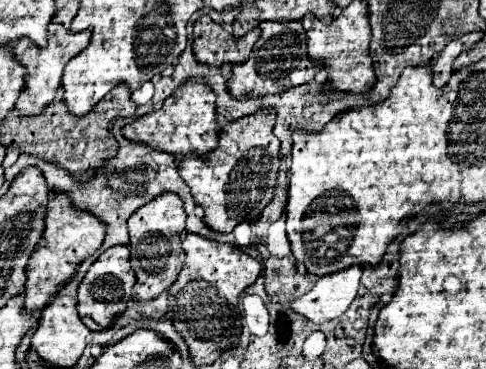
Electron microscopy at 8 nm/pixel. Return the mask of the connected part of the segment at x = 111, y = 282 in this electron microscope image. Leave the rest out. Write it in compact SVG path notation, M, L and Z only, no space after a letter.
M112 246L104 250L98 260L88 268L84 280L78 286L78 314L90 330L106 330L112 322L126 310L128 300L132 298L134 270L130 268L130 248Z

